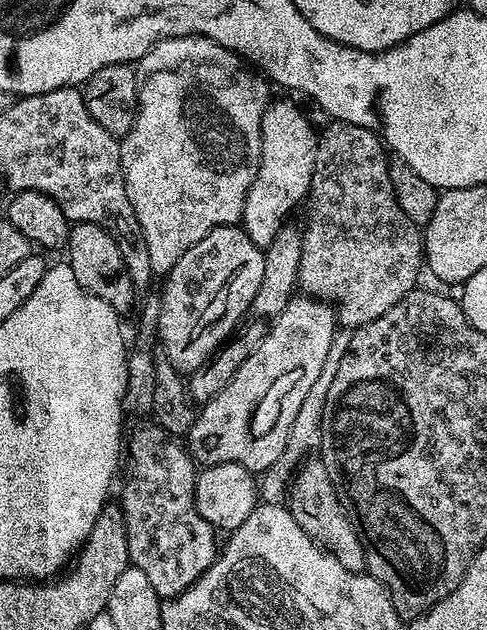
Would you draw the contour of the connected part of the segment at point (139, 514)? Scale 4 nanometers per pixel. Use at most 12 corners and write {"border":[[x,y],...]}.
{"border":[[156,422],[127,432],[129,563],[162,598],[213,565],[198,465]]}

